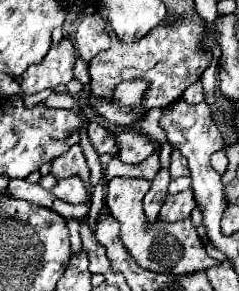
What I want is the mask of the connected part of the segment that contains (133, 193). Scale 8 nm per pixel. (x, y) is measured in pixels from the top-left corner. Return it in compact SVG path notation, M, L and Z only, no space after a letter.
M115 177L109 181L109 195L107 207L111 215L121 223L121 241L129 255L141 265L143 269L167 275L191 275L197 271L207 271L209 267L219 265L217 259L211 259L205 253L205 245L193 227L191 219L181 219L175 223L155 221L147 227L147 217L143 213L143 197L149 191L151 181L145 179L131 179L131 177Z

